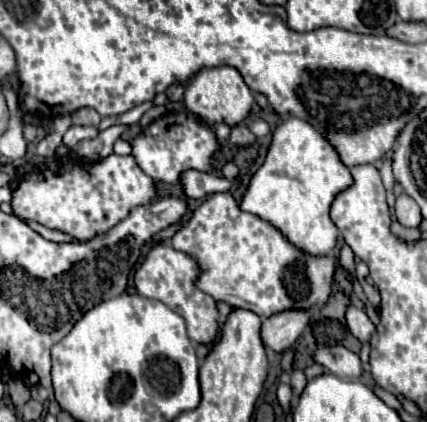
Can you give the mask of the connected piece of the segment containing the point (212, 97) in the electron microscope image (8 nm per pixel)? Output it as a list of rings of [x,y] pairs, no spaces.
[[[216,66],[216,68],[202,68],[198,74],[194,74],[188,82],[186,82],[186,90],[184,90],[184,108],[206,118],[212,124],[228,124],[234,126],[238,122],[242,122],[252,104],[254,104],[254,96],[250,92],[250,88],[246,86],[244,78],[240,76],[240,72],[232,66]]]

